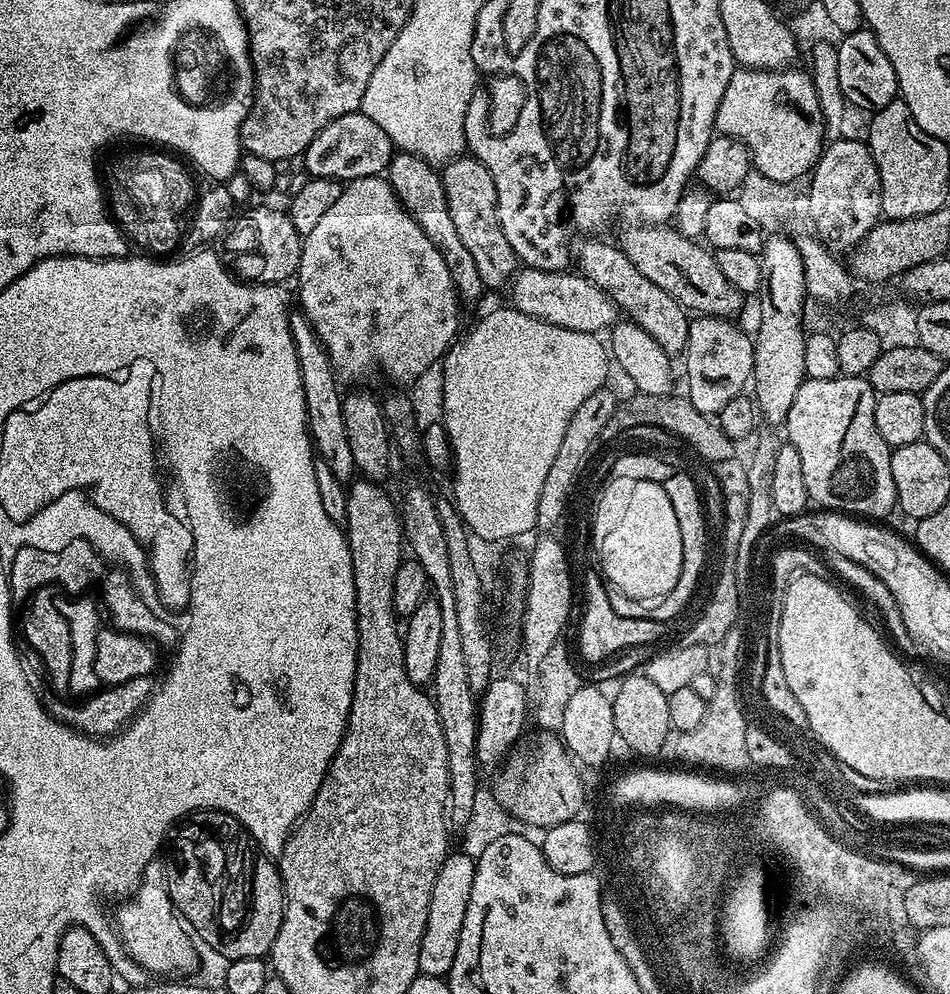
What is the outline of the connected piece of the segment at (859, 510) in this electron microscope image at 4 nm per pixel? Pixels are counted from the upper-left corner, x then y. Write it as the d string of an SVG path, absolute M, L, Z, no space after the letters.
M838 375L834 378L805 378L790 406L786 421L787 443L798 450L802 461L802 474L806 481L808 499L813 505L824 510L851 514L856 518L880 518L896 508L894 474L890 474L892 449L878 434L874 426L874 406L878 393L863 376Z

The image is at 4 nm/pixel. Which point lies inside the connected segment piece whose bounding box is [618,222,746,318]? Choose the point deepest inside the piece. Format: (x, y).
(681, 266)

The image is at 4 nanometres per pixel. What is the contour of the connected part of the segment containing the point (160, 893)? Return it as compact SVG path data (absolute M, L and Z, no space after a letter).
M156 862L149 864L135 892L117 903L120 905L116 908L116 916L114 912L114 927L130 958L142 965L145 973L152 975L153 972L156 978L176 978L179 972L194 971L200 964L200 956L196 953L197 941L193 933L172 903L165 869L158 865Z

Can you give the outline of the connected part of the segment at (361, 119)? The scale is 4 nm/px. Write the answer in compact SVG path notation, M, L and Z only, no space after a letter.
M358 111L342 114L342 118L334 118L334 122L322 126L314 142L310 142L304 151L302 163L309 177L347 182L387 173L393 155L394 145L386 130L382 130L382 126L373 122L365 112Z

